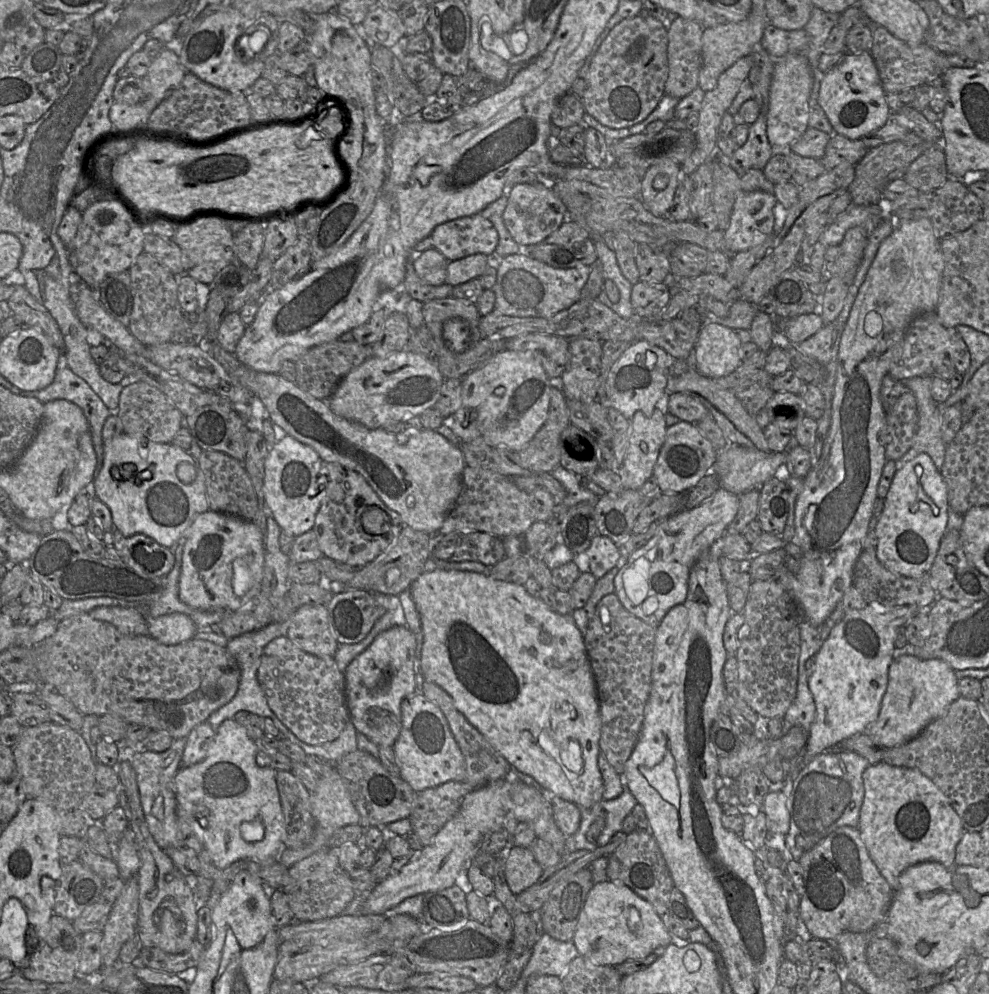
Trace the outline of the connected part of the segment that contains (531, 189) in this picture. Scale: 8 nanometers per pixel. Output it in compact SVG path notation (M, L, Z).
M547 182L522 183L510 188L508 203L503 213L503 221L512 238L522 248L528 248L544 241L567 219L566 206Z

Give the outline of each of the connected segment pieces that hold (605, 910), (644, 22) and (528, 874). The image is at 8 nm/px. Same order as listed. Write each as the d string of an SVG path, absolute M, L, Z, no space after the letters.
M607 880L594 884L589 891L572 941L582 959L596 966L616 967L651 953L659 957L671 939L661 916L647 900L626 885Z
M638 15L620 21L598 49L585 75L586 90L581 98L585 111L613 129L642 122L665 95L667 49L668 30L653 16Z
M506 846L499 855L504 859L505 878L515 896L533 886L544 872L528 848Z

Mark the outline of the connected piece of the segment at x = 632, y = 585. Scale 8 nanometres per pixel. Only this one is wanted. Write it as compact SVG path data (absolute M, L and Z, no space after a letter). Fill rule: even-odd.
M719 487L692 509L683 509L663 520L654 536L636 550L614 578L615 594L637 618L657 628L668 611L685 602L692 567L706 553L721 556L715 547L735 518L740 495Z

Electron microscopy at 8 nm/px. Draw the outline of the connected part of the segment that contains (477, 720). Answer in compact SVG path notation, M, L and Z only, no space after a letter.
M426 571L411 584L409 591L419 613L423 631L419 672L425 681L435 683L445 690L453 699L456 708L511 766L534 778L541 785L541 791L546 791L549 797L558 796L584 808L590 808L601 801L604 783L598 767L601 725L599 706L585 640L572 614L561 615L551 611L542 600L531 596L523 585L497 580L483 573L470 571Z

